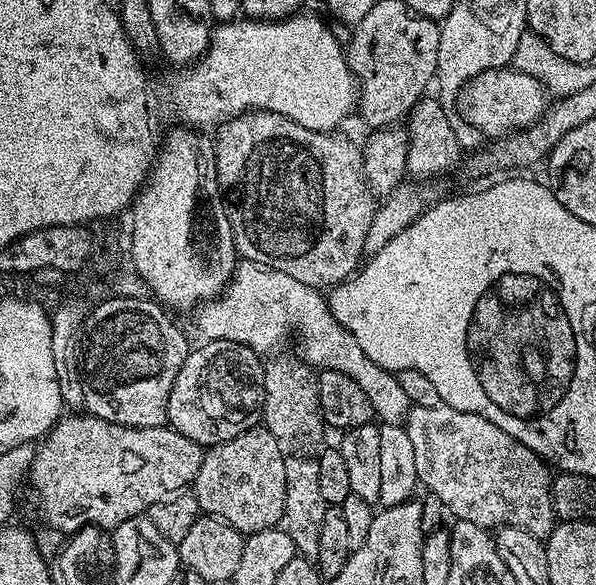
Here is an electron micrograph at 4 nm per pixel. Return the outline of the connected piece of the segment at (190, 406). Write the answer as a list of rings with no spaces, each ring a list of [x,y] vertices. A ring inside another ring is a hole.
[[[203,341],[200,349],[192,348],[181,364],[172,391],[167,399],[167,422],[185,439],[193,439],[193,443],[210,447],[224,445],[237,435],[256,428],[263,416],[263,366],[260,354],[249,347],[232,341]]]

